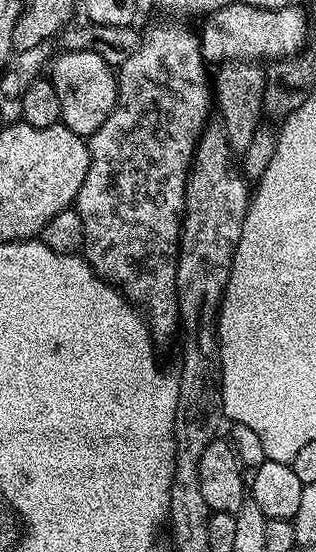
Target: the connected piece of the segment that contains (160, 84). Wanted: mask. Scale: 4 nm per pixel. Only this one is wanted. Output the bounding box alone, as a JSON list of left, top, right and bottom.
[74,25,213,343]

